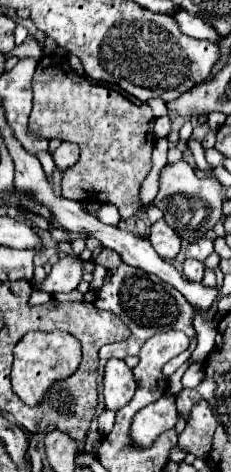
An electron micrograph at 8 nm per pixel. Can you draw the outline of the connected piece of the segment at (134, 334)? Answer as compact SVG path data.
M125 264L117 266L115 270L109 270L93 306L101 308L101 310L111 310L131 330L131 336L127 340L117 342L117 344L107 344L105 348L99 350L99 356L103 360L137 356L143 342L147 342L153 334L157 334L161 330L183 330L191 338L189 348L177 358L177 366L181 366L193 354L193 350L197 346L197 334L193 328L193 318L197 316L197 312L189 306L189 302L185 302L185 298L181 298L181 292L177 292L173 286L157 280L153 274L145 274L143 270L133 270L131 266L125 266Z

